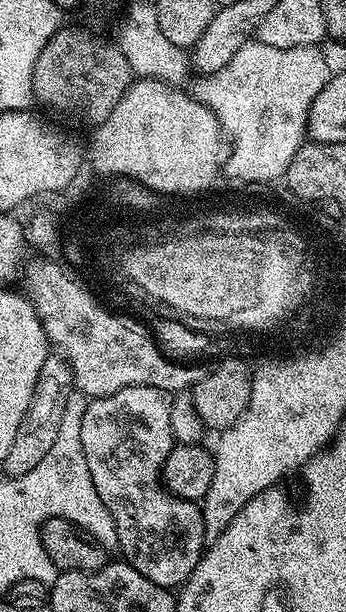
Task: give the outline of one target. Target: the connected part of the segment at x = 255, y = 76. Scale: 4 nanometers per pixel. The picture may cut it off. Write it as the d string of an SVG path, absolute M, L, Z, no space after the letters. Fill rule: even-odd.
M258 39L247 41L241 47L241 51L237 51L230 59L225 67L221 67L216 73L209 73L200 76L199 82L196 83L195 89L193 88L194 96L198 97L203 104L207 105L217 115L217 119L223 125L224 134L229 138L229 156L225 166L226 172L232 173L239 181L250 181L250 183L257 183L260 177L270 177L273 183L278 182L280 178L286 174L289 163L293 163L293 155L297 155L297 151L305 144L307 137L307 116L311 110L313 99L317 99L317 95L327 86L329 80L328 74L323 74L319 68L323 65L323 57L312 46L306 45L305 47L273 47L269 43Z

